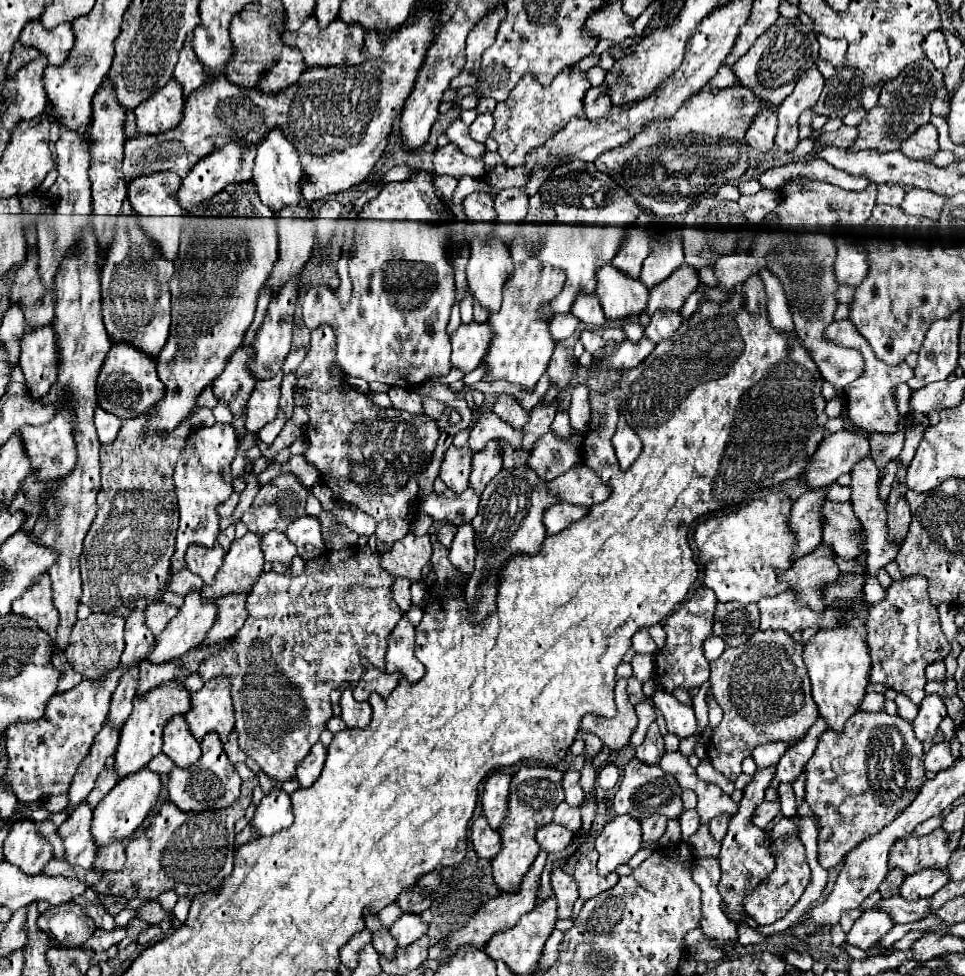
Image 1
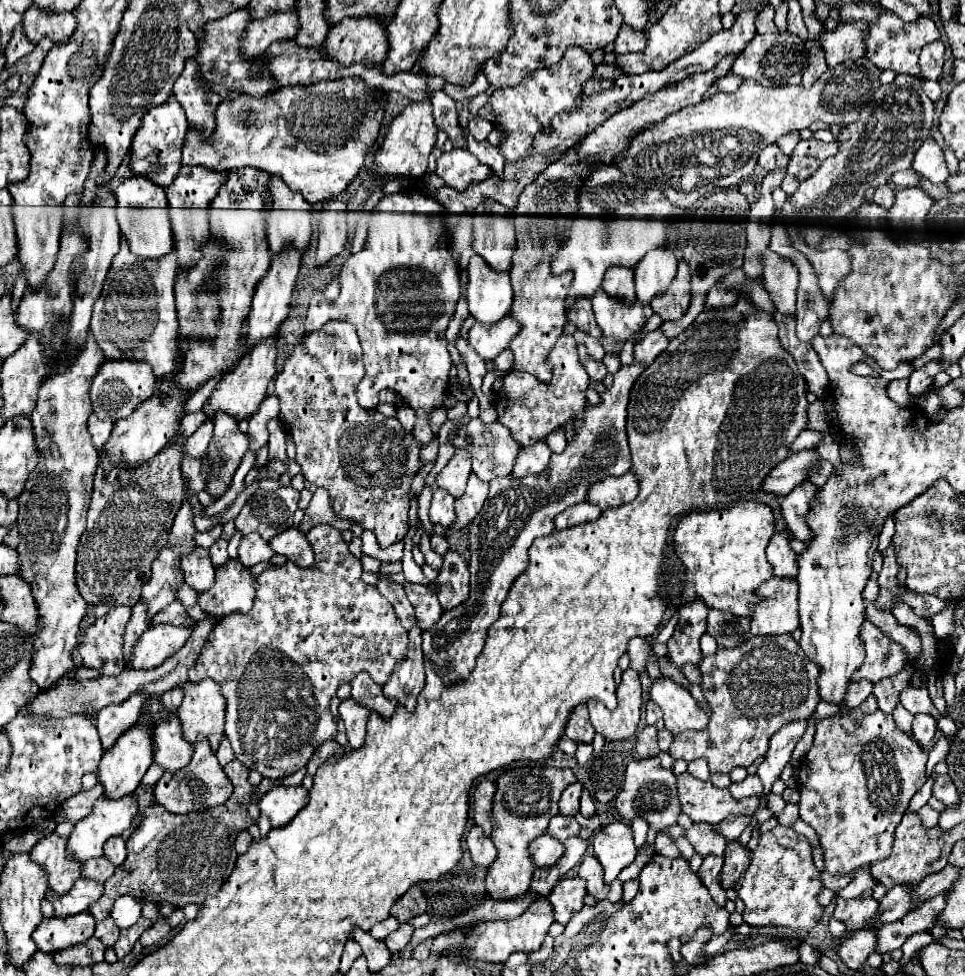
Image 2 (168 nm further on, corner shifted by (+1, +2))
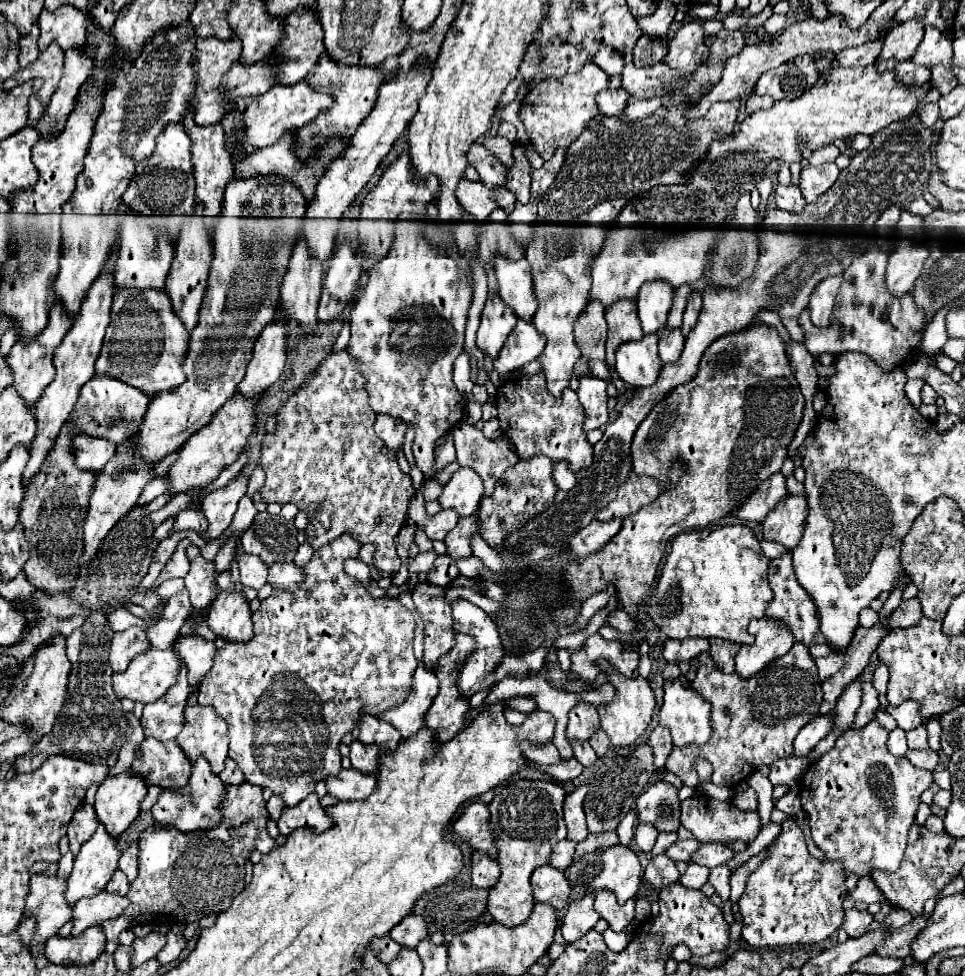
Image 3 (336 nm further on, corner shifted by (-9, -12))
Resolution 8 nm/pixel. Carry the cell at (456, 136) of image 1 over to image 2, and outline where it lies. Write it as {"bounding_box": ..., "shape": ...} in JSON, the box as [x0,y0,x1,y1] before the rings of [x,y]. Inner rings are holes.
{"bounding_box":[466,134,504,178],"shape":[[[470,134],[466,136],[466,140],[468,140],[468,152],[470,154],[474,154],[482,164],[486,164],[494,174],[498,174],[500,178],[502,178],[502,170],[504,170],[504,156],[500,154],[500,150],[498,148],[494,148],[490,142],[478,142],[478,140],[474,140]]]}

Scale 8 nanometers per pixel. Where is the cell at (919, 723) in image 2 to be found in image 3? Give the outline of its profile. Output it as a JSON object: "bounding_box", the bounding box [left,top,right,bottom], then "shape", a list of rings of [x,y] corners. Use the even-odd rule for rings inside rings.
{"bounding_box":[906,726,928,750],"shape":[[[918,726],[914,730],[910,730],[906,734],[908,738],[908,748],[920,748],[920,750],[926,750],[928,748],[928,732],[924,726]]]}

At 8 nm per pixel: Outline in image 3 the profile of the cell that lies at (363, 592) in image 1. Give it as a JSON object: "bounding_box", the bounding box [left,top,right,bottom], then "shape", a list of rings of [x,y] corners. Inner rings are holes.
{"bounding_box":[198,534,418,806],"shape":[[[342,534],[338,540],[332,540],[330,544],[318,548],[310,561],[304,566],[306,582],[300,586],[302,592],[294,594],[294,592],[288,592],[288,590],[276,590],[272,596],[262,600],[260,608],[252,616],[254,638],[248,640],[248,642],[226,642],[224,648],[216,650],[214,664],[198,686],[198,704],[212,706],[218,712],[218,716],[222,716],[226,720],[226,724],[230,726],[230,732],[228,732],[228,736],[230,736],[230,758],[244,772],[246,782],[250,782],[254,786],[260,786],[260,788],[270,788],[274,794],[284,798],[286,806],[296,806],[310,792],[314,792],[316,782],[324,780],[330,774],[338,774],[342,770],[342,766],[340,766],[342,756],[340,756],[336,746],[342,742],[342,736],[352,730],[360,712],[380,714],[380,712],[386,712],[394,706],[400,706],[406,700],[406,696],[410,694],[410,688],[412,688],[412,676],[414,676],[414,670],[416,670],[416,664],[418,664],[418,660],[414,658],[414,652],[412,652],[414,616],[404,606],[400,606],[394,598],[372,598],[368,594],[368,590],[362,586],[362,582],[358,582],[356,578],[344,572],[344,568],[342,568],[344,560],[356,558],[358,550],[360,550],[360,542],[354,540],[350,534]]]}

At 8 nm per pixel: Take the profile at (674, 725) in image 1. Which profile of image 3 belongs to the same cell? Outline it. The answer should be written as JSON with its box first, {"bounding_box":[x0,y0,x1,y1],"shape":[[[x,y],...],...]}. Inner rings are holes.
{"bounding_box":[660,680,712,746],"shape":[[[680,680],[664,682],[664,704],[660,708],[660,724],[670,728],[672,742],[676,746],[704,746],[712,736],[712,722],[710,722],[710,704],[702,700],[692,688],[684,688]]]}

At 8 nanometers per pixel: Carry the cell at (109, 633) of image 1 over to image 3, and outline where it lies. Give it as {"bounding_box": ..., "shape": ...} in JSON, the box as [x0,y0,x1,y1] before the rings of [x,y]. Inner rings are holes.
{"bounding_box":[110,628,150,672],"shape":[[[128,628],[124,632],[116,632],[110,644],[110,666],[114,672],[124,672],[134,660],[134,656],[146,652],[150,648],[146,640],[146,632],[140,628]]]}

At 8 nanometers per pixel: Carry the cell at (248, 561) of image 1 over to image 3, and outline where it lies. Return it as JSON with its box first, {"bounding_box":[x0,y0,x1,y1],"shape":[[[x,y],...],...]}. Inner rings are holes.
{"bounding_box":[208,592,254,640],"shape":[[[220,592],[210,604],[208,626],[224,640],[250,640],[254,624],[248,600],[240,592]]]}

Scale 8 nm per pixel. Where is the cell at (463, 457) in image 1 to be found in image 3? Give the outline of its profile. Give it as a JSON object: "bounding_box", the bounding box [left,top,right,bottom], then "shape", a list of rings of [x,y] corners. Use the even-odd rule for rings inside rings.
{"bounding_box":[438,468,482,516],"shape":[[[458,468],[444,486],[438,502],[442,508],[454,508],[460,516],[470,516],[478,510],[482,494],[482,478],[470,468]]]}

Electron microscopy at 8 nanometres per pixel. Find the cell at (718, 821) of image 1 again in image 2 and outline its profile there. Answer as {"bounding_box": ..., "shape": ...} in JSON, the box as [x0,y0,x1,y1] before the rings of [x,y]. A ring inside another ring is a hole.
{"bounding_box":[684,822,726,858],"shape":[[[698,822],[698,824],[692,824],[692,828],[688,828],[684,832],[684,836],[688,838],[688,842],[696,850],[696,854],[700,854],[702,858],[706,858],[710,854],[712,856],[724,856],[726,842],[724,842],[722,836],[718,836],[714,832],[716,832],[714,826]]]}

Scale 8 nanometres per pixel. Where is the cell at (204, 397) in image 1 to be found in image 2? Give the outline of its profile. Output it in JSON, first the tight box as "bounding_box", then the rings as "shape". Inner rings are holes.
{"bounding_box":[169,410,205,443],"shape":[[[202,410],[194,414],[187,414],[181,420],[180,428],[177,434],[169,441],[169,443],[175,443],[179,437],[190,437],[198,427],[204,422],[205,416]]]}

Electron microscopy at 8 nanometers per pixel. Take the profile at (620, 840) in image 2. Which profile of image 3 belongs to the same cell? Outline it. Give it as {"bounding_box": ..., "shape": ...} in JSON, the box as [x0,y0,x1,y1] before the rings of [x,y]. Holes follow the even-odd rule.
{"bounding_box":[566,844,642,904],"shape":[[[622,844],[598,850],[590,856],[584,856],[580,862],[574,862],[566,870],[566,878],[570,880],[572,894],[582,894],[584,896],[586,892],[592,894],[598,888],[606,888],[606,890],[612,890],[616,894],[620,904],[624,904],[628,898],[632,898],[638,892],[640,876],[642,876],[642,866],[640,866],[638,854],[630,846],[622,846]]]}

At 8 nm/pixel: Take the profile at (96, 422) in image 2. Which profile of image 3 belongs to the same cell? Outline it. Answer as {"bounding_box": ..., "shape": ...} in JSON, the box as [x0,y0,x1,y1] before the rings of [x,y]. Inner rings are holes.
{"bounding_box":[74,434,116,472],"shape":[[[78,434],[74,440],[74,454],[80,468],[90,468],[92,472],[100,472],[104,464],[114,456],[116,444],[104,438]]]}

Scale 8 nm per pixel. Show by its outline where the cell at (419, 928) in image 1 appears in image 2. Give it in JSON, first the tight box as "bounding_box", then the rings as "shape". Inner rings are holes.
{"bounding_box":[384,924,414,952],"shape":[[[400,924],[400,928],[396,932],[392,932],[384,942],[386,942],[386,948],[390,952],[400,952],[406,948],[406,944],[410,942],[412,938],[412,932],[414,932],[414,926],[410,924]]]}

